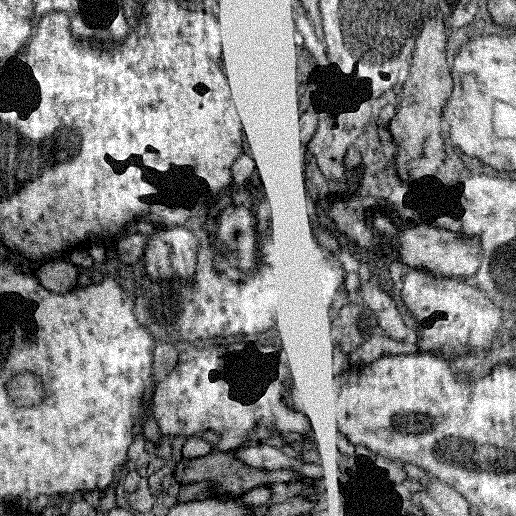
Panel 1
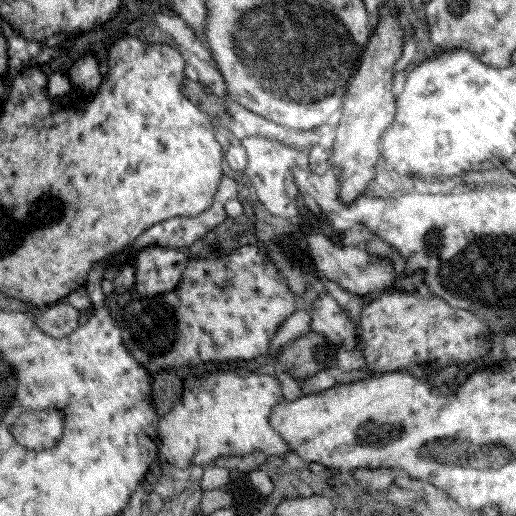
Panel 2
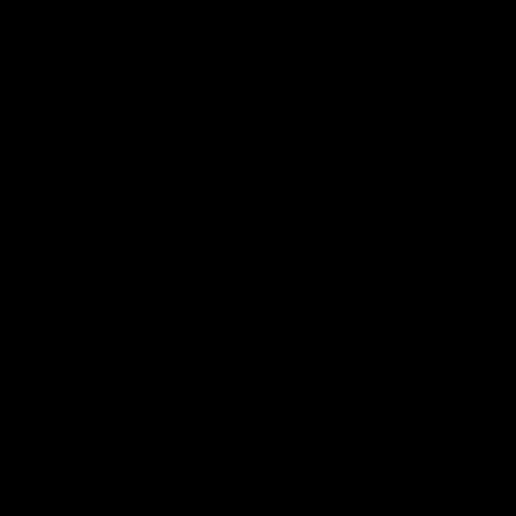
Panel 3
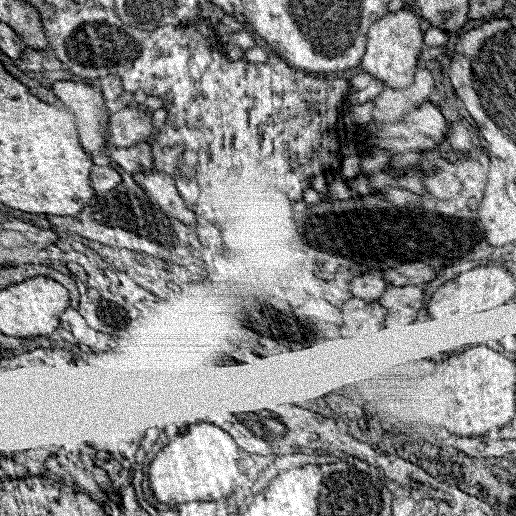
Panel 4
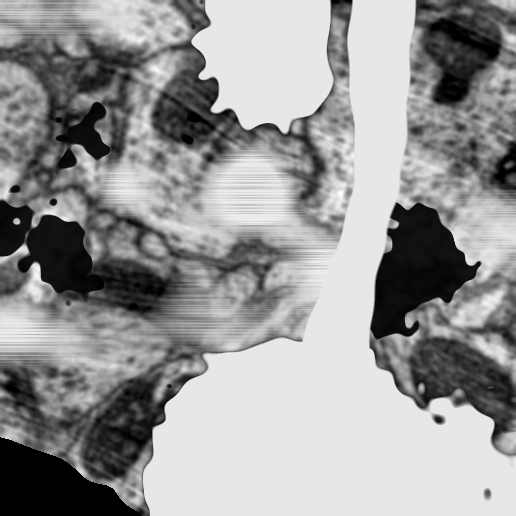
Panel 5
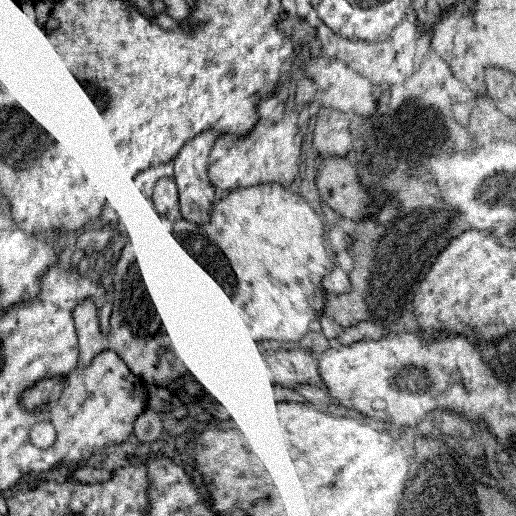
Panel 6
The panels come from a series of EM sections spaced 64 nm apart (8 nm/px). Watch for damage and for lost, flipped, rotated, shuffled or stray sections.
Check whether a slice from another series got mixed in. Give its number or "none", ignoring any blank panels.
4

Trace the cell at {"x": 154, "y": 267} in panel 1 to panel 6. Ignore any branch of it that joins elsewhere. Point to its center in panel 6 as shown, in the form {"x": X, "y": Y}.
{"x": 196, "y": 194}

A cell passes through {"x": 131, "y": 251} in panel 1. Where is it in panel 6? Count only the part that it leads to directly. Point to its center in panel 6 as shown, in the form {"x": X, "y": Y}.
{"x": 165, "y": 196}

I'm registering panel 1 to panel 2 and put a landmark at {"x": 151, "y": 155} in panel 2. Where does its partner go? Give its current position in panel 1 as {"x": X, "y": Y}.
{"x": 172, "y": 116}

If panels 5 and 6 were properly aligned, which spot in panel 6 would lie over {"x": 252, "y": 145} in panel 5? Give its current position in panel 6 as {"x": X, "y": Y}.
{"x": 196, "y": 201}

